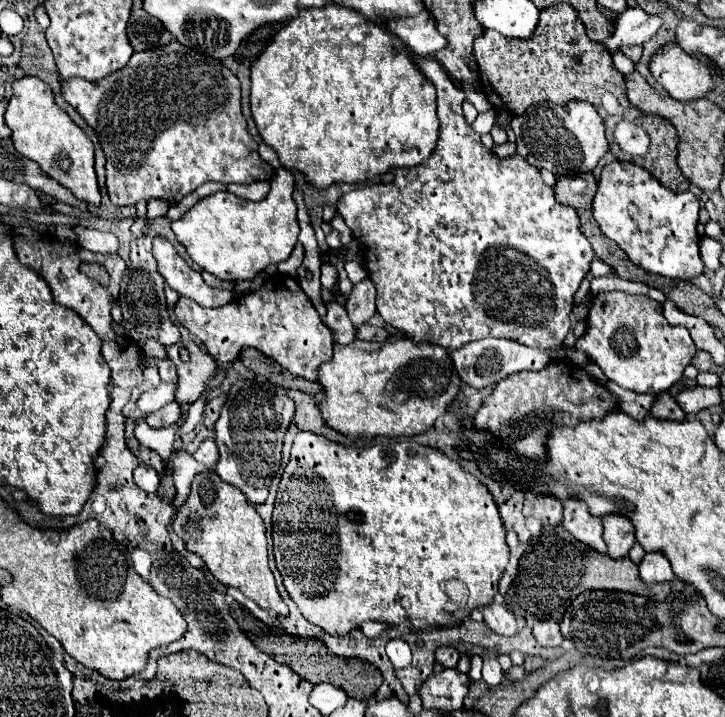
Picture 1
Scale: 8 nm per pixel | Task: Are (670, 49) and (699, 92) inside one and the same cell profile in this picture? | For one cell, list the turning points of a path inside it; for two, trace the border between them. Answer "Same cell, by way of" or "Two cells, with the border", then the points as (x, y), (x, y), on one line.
Same cell, by way of (675, 75)

